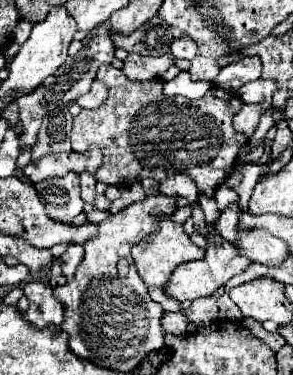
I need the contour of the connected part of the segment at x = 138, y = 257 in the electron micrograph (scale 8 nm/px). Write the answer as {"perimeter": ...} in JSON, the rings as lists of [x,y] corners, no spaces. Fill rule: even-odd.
{"perimeter":[[[163,220],[161,228],[157,232],[151,232],[145,240],[141,240],[139,244],[133,246],[135,268],[137,268],[137,272],[143,278],[147,288],[153,288],[153,286],[165,288],[165,284],[169,282],[169,276],[173,274],[173,270],[179,264],[191,262],[191,260],[203,260],[203,258],[205,258],[205,250],[191,242],[187,232],[183,230],[183,224],[177,224],[171,220]]]}

